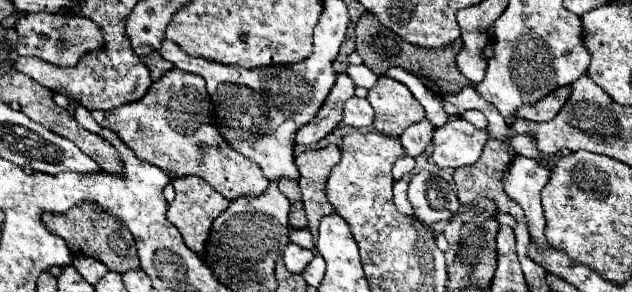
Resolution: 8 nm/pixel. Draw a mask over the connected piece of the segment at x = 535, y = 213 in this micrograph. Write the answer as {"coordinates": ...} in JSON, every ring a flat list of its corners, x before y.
{"coordinates":[[516,155,504,173,504,191,516,201,526,213,526,225,530,239,536,247,548,249,548,241,544,239,544,211,540,205,540,191,550,179,550,169,542,165,538,159,528,159]]}

